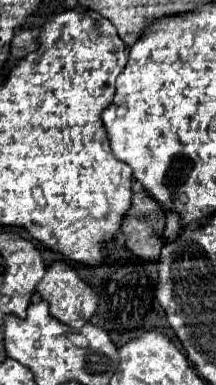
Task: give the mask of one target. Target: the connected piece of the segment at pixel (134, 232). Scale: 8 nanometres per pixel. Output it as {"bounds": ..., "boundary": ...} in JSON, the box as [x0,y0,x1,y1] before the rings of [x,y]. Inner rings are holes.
{"bounds":[122,190,166,260],"boundary":[[[144,190],[134,192],[132,206],[122,218],[122,234],[126,240],[126,248],[144,260],[158,260],[164,224],[166,218],[164,210],[160,216],[160,204]]]}

